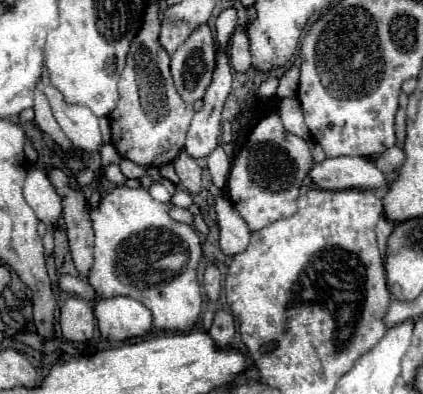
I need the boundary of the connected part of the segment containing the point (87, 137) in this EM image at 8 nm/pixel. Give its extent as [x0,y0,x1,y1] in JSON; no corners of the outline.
[42,68,102,152]

